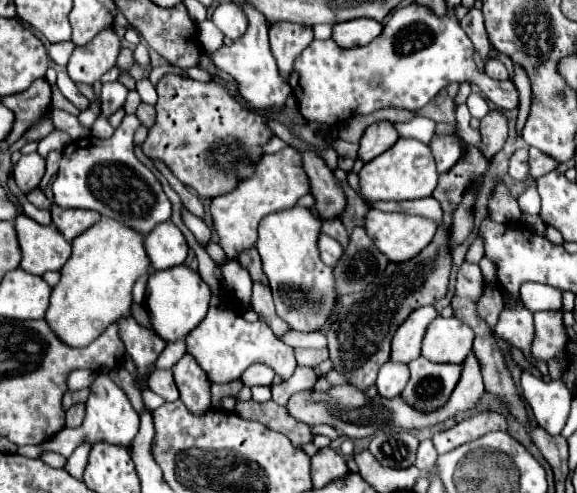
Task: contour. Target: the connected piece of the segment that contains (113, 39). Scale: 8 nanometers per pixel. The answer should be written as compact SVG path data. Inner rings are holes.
M105 27L93 41L75 47L67 65L67 73L75 83L95 83L105 71L115 67L121 53L121 39L113 27Z

